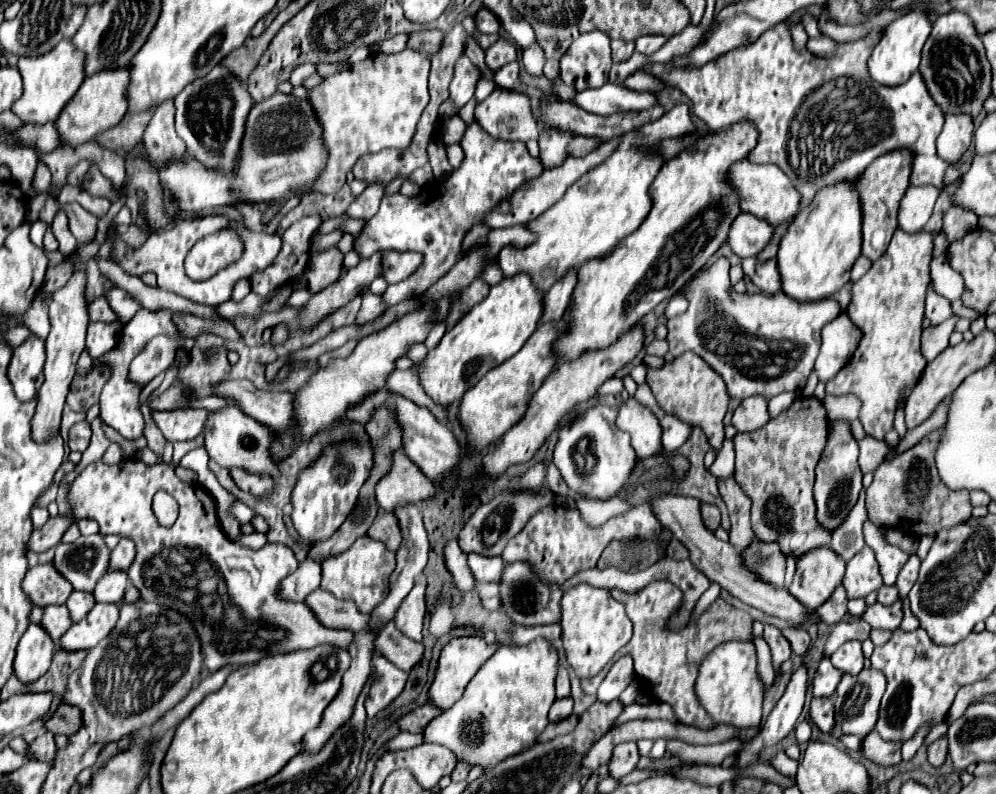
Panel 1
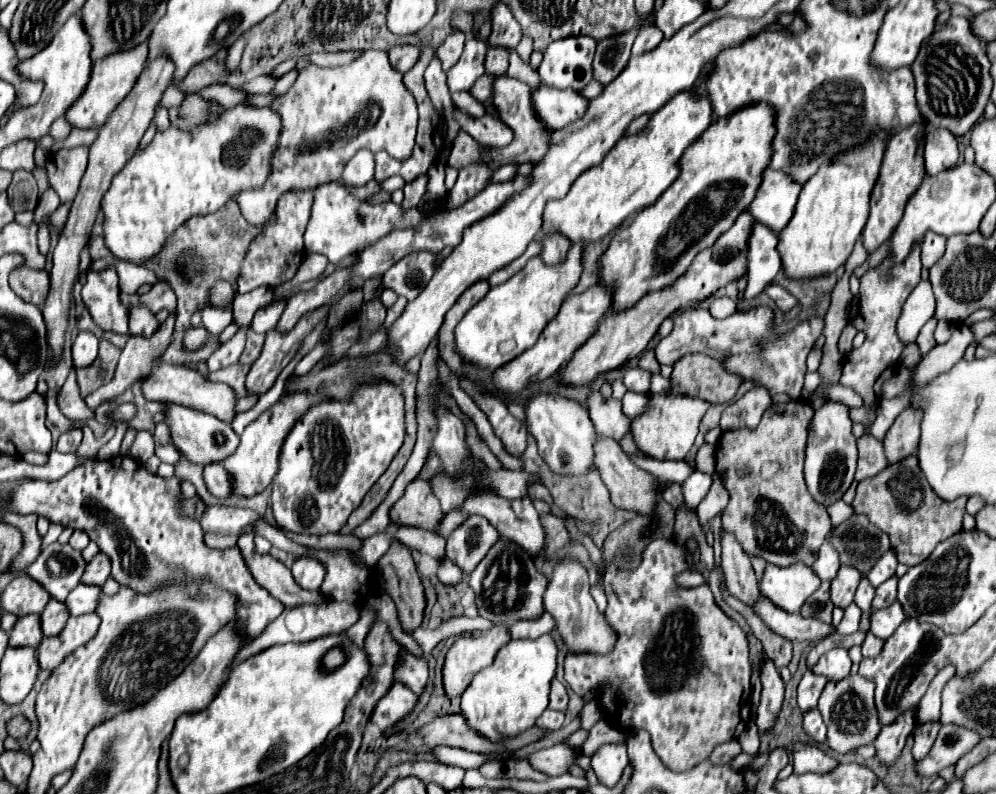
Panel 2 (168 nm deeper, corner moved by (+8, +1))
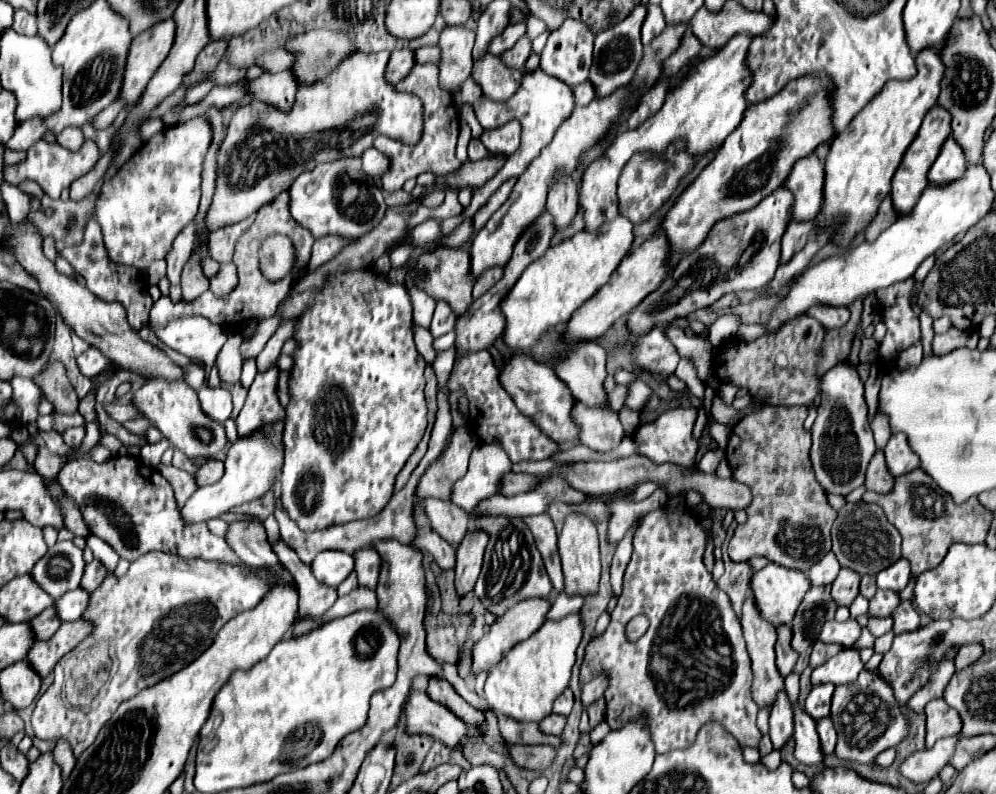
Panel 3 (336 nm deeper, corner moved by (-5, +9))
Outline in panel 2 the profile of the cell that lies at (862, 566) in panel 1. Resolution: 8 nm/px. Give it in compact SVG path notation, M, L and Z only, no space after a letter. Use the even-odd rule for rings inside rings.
M842 566L838 570L838 576L832 580L832 588L830 588L832 602L840 608L846 608L848 604L852 604L856 594L856 584L860 584L860 580L862 580L860 570L852 566Z

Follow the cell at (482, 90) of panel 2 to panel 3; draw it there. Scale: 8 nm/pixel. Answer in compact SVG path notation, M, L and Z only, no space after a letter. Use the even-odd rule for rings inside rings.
M469 78L469 80L465 80L465 84L461 84L461 88L453 94L453 100L455 100L455 104L457 106L461 106L461 104L473 104L477 98L481 98L483 94L481 94L481 88Z

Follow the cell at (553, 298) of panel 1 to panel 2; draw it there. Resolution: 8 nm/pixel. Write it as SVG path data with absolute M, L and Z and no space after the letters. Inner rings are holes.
M550 234L542 240L542 260L548 266L556 266L564 262L564 256L568 254L570 240L564 238L562 234Z

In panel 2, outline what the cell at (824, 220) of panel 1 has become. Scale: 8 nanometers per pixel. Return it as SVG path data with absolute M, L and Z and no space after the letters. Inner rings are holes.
M884 132L854 152L836 156L832 164L824 164L808 184L802 186L796 212L790 224L778 234L778 252L782 270L792 280L812 280L836 272L848 260L868 218L870 190L878 178L880 162L886 148Z

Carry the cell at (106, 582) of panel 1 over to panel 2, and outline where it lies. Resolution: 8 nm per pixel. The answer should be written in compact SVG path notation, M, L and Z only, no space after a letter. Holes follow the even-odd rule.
M78 584L66 598L68 610L72 616L80 616L80 614L88 614L96 610L96 600L100 600L100 586L94 584Z

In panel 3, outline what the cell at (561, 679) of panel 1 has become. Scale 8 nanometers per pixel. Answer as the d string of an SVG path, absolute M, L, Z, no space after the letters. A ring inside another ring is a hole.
M567 688L555 702L553 702L553 714L561 714L561 716L567 716L573 708L573 694L571 690Z

